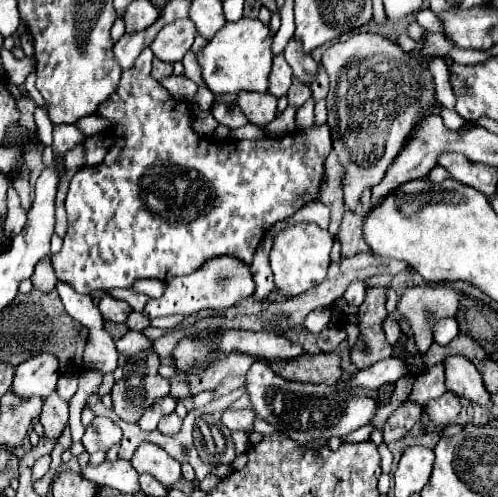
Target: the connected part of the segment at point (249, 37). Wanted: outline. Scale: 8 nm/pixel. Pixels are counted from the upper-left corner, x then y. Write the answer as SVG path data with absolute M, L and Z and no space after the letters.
M240 18L220 28L212 40L196 54L202 68L202 80L212 94L236 94L236 92L266 92L268 74L272 68L272 36L270 26L264 26L254 18Z

